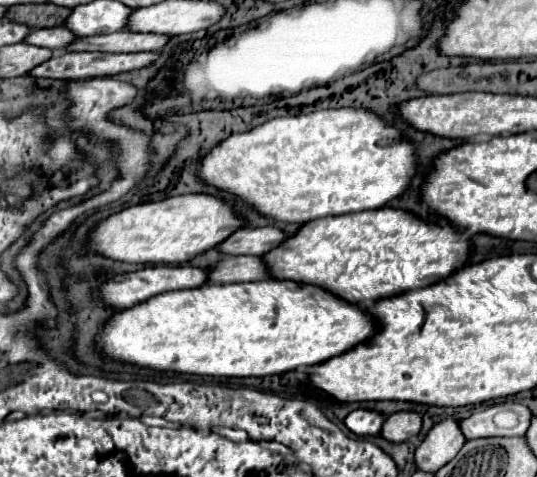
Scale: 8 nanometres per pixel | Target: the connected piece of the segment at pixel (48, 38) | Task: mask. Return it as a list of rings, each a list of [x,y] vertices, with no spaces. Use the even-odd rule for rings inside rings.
[[[49,27],[49,29],[35,29],[31,31],[23,43],[47,47],[47,49],[63,49],[63,45],[69,45],[73,35],[65,27]]]

